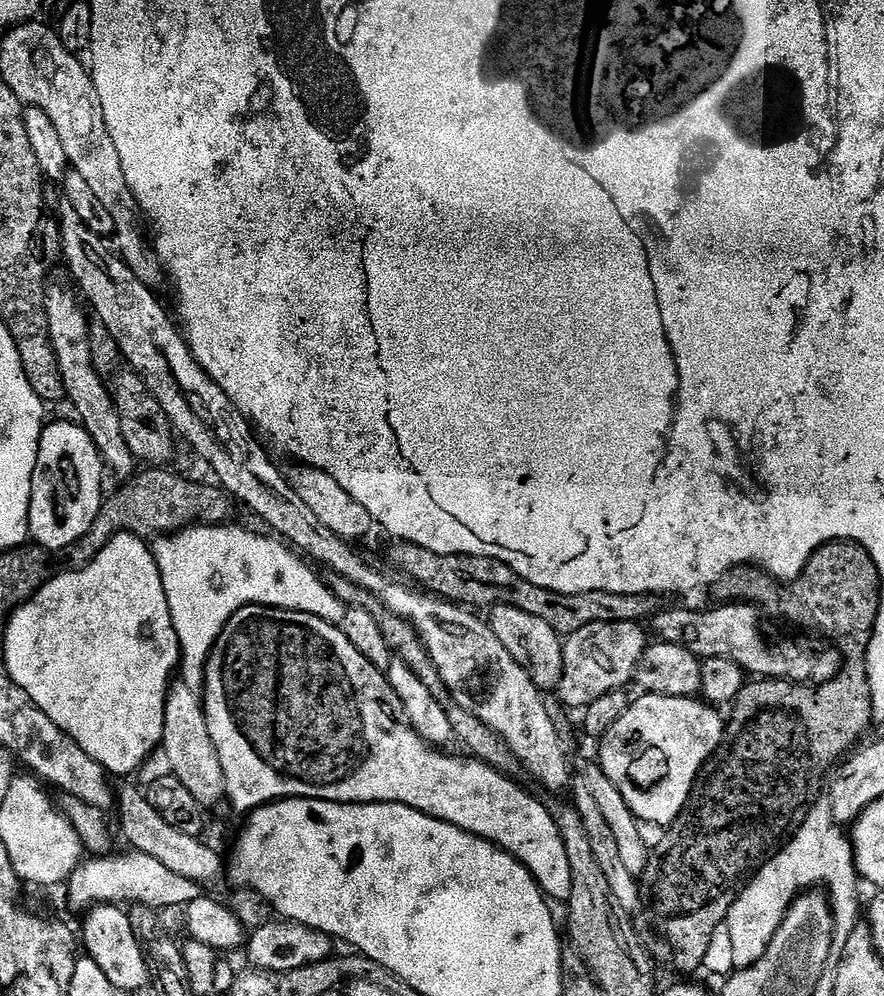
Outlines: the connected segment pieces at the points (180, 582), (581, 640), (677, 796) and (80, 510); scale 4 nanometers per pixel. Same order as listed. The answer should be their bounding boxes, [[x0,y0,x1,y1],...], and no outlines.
[[151,522,346,686],[558,622,650,710],[598,694,726,826],[28,420,106,554]]

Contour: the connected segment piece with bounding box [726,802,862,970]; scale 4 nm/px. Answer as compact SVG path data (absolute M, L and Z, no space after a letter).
M815 803L799 831L773 855L771 860L767 860L759 868L756 875L752 877L752 881L741 890L740 897L734 902L726 921L734 950L734 969L739 970L754 966L754 962L758 962L758 958L762 958L762 954L766 954L766 946L770 946L778 926L782 926L782 922L786 918L790 906L796 901L796 897L815 889L817 886L824 886L820 884L826 883L827 880L829 886L832 887L830 903L834 909L835 935L840 938L847 938L858 927L859 920L856 919L859 916L861 919L862 916L862 904L860 908L860 887L862 887L862 884L858 879L855 867L836 868L836 831L838 831L838 825L832 817L831 803Z

